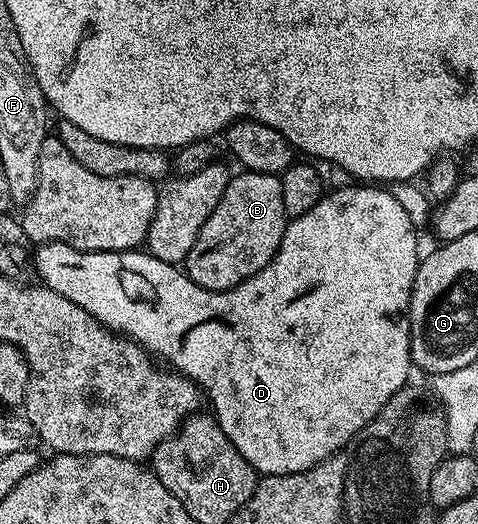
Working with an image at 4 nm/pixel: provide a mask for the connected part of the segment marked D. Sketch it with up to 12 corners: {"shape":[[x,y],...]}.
{"shape":[[330,190],[208,291],[42,243],[40,282],[207,393],[262,476],[410,382],[418,228]]}

